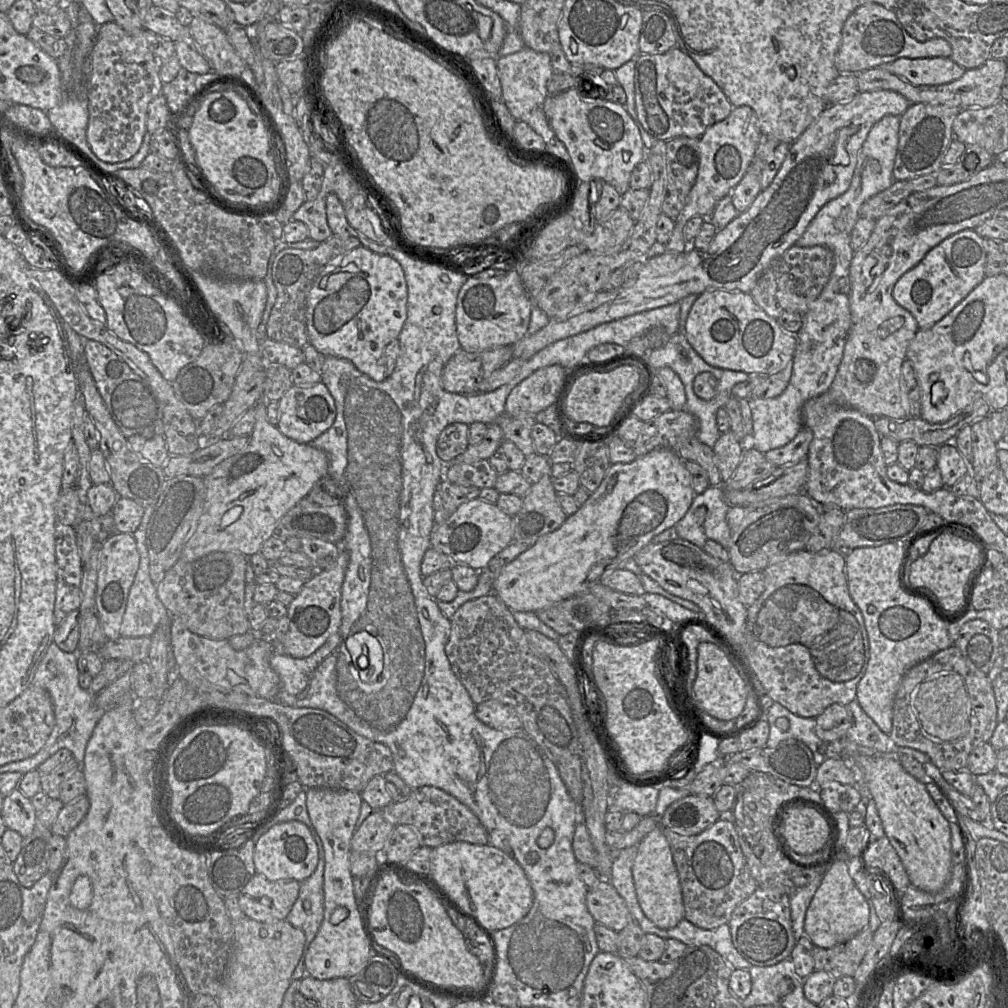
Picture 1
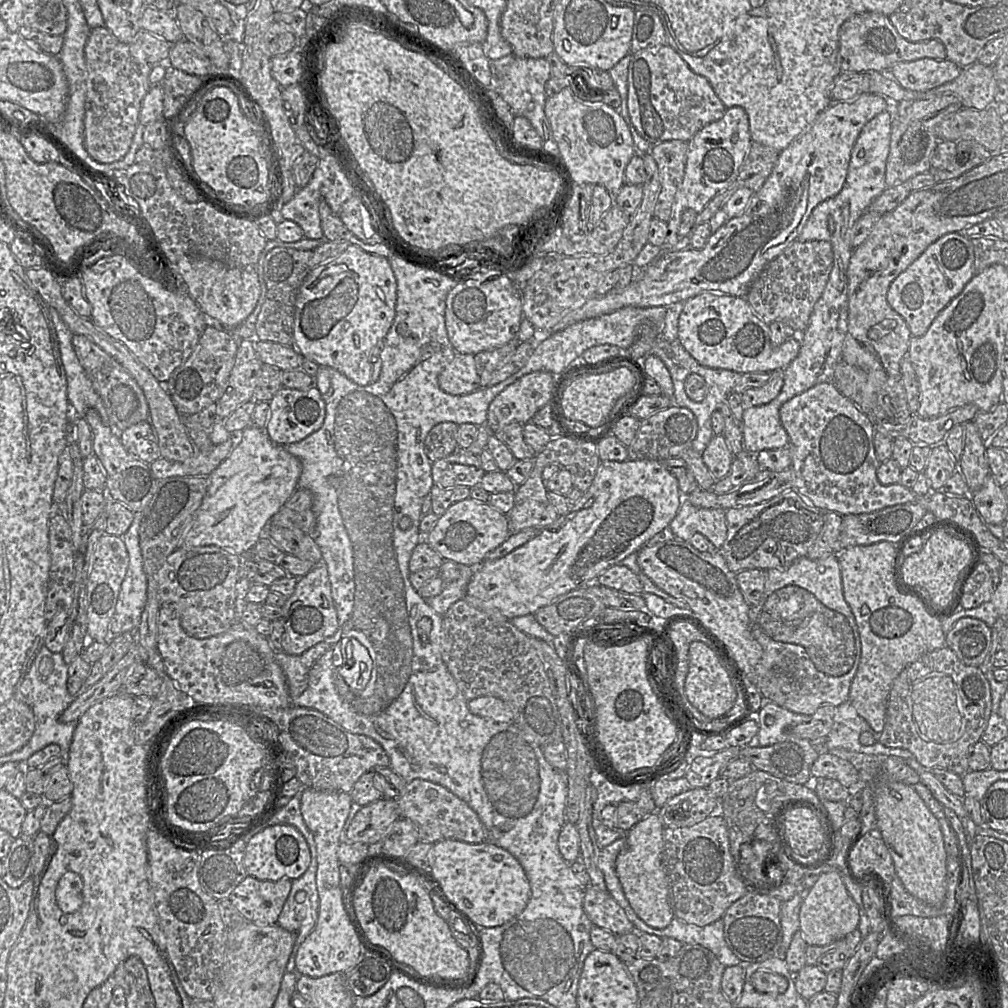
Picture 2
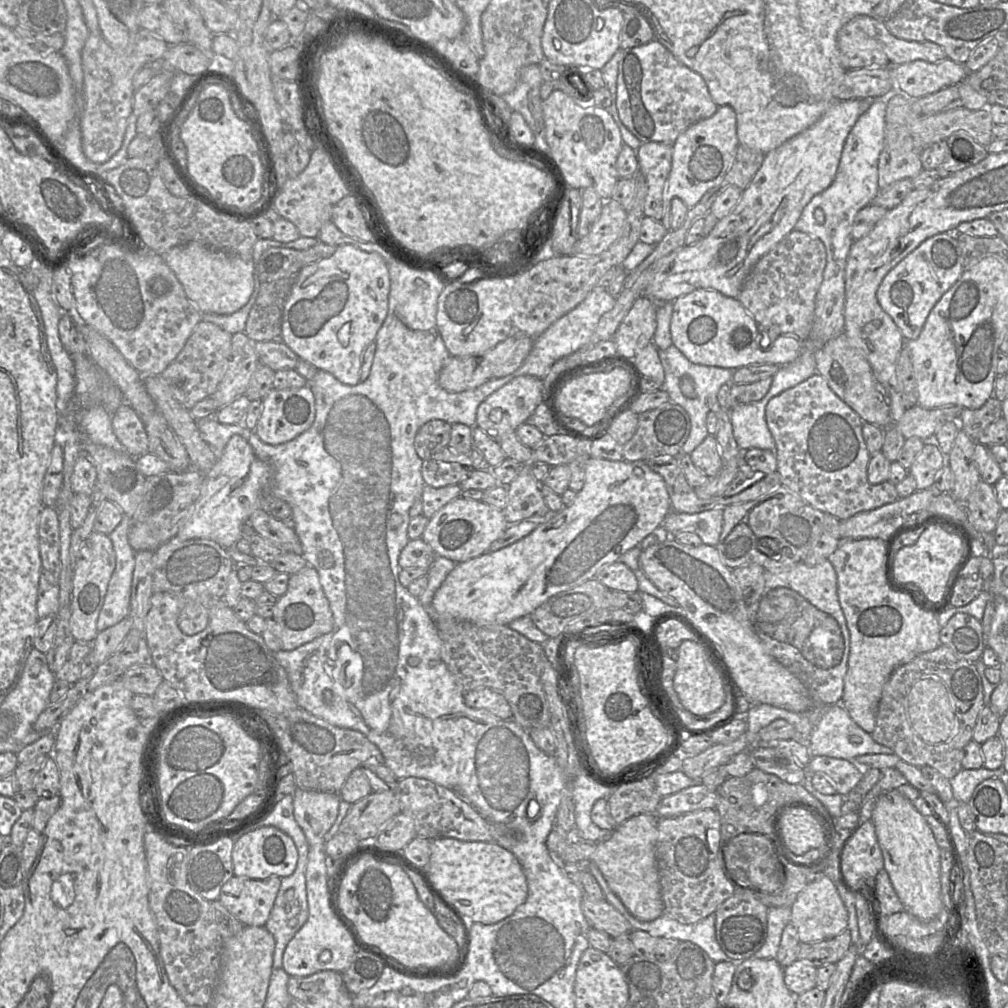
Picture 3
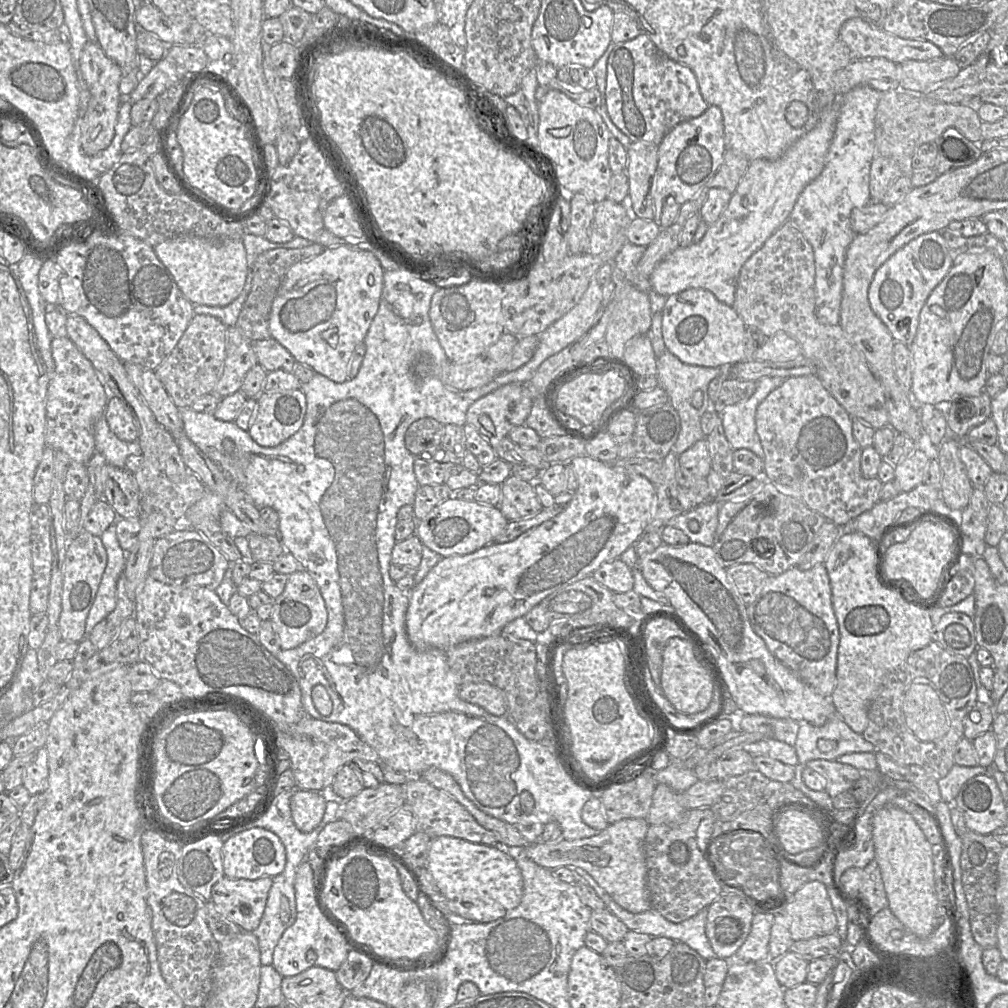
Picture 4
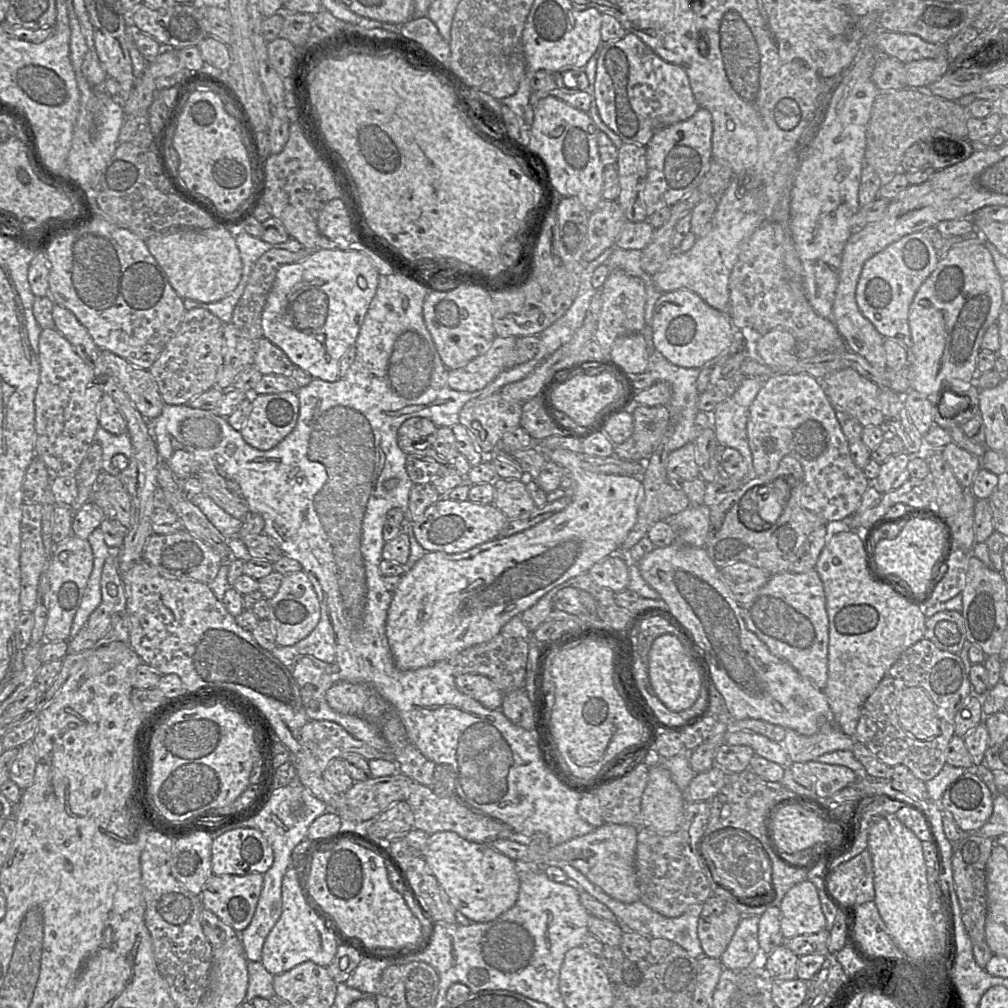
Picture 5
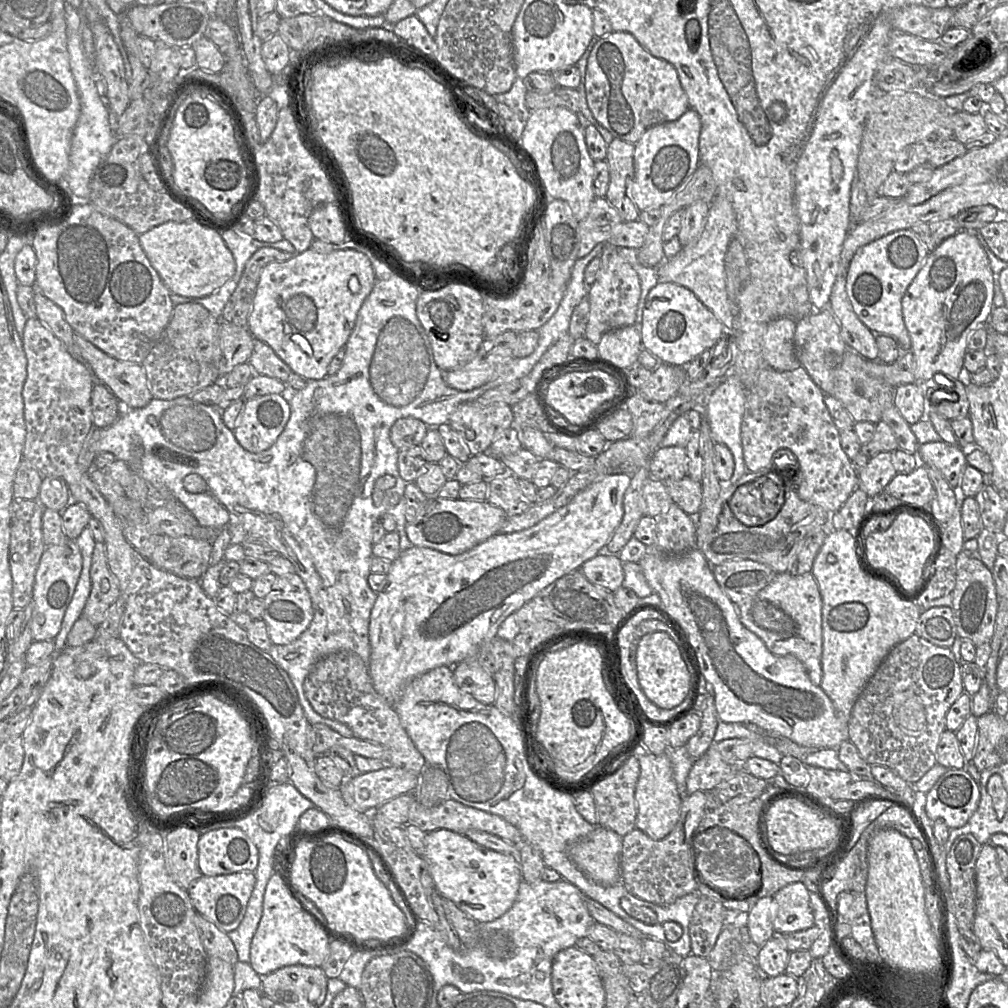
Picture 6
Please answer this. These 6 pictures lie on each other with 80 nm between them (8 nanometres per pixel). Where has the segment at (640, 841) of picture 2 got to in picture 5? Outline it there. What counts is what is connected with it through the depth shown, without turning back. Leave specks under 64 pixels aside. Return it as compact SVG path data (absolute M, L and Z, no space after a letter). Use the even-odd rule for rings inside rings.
M604 823L602 826L595 828L594 831L592 831L591 833L588 833L584 836L580 836L577 838L573 838L567 842L564 842L560 845L550 848L550 850L545 854L538 854L537 852L534 852L531 848L529 848L528 845L514 841L514 840L510 840L510 839L495 839L491 841L490 843L479 843L479 844L489 844L495 850L499 851L500 853L506 855L507 857L515 861L519 865L519 868L520 866L524 868L538 868L538 867L550 866L552 862L567 862L568 864L570 864L571 866L575 867L577 870L582 872L592 883L600 887L609 896L611 896L612 898L620 902L629 904L629 903L634 903L640 900L640 891L639 891L638 882L637 882L636 864L635 864L638 828L639 827L634 827L630 825L618 825L618 824Z

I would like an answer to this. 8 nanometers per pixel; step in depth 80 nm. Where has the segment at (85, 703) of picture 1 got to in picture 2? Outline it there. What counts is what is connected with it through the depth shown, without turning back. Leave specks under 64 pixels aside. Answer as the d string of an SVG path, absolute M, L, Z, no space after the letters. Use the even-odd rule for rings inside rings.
M43 647L33 660L14 696L14 699L23 701L33 710L35 731L24 747L7 754L7 762L24 764L31 755L49 744L58 744L63 749L64 759L66 759L77 724L77 722L60 721L61 714L74 701L74 697L67 690L68 677L68 665L62 654L51 652Z

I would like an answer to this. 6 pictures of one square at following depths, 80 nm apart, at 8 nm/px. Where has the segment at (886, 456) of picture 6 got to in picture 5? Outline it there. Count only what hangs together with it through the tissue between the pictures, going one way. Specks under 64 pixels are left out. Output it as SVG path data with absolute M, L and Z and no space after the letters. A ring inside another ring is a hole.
M902 453L887 459L880 464L878 476L871 480L871 486L874 486L883 494L898 489L910 479L907 470L909 459L910 455L907 453Z

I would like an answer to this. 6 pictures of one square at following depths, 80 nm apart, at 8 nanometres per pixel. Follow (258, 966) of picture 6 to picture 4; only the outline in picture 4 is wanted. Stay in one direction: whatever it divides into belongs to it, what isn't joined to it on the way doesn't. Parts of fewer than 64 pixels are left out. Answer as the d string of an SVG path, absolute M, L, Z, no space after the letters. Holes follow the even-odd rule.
M303 861L297 867L294 881L296 918L294 923L284 931L275 946L271 964L283 977L297 975L314 966L337 971L346 960L348 952L353 950L342 928L333 921L324 908L320 886L321 874L320 866L314 871L308 861Z

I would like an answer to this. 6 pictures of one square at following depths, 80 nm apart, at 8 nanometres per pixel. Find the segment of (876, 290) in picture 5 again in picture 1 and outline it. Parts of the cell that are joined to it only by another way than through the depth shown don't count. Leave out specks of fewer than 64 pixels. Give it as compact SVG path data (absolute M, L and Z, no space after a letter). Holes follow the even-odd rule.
M967 229L960 231L945 240L940 244L932 248L925 257L912 269L903 274L896 284L894 285L892 296L898 305L909 311L917 321L919 330L927 330L933 327L938 321L945 317L950 311L952 311L977 285L979 285L986 277L985 266L986 266L986 249L985 241L983 237L978 235L974 230Z

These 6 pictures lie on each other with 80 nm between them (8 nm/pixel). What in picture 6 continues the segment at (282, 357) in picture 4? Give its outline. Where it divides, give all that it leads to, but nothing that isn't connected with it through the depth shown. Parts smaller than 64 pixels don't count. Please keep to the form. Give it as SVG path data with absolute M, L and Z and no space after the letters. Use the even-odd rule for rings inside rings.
M260 339L254 340L253 352L248 363L255 374L276 378L286 385L293 372L275 351Z

